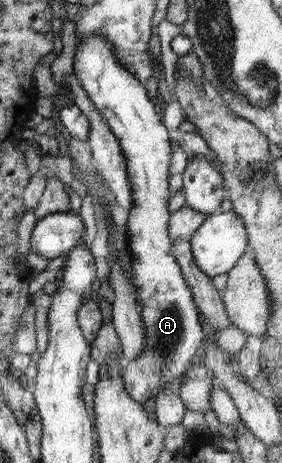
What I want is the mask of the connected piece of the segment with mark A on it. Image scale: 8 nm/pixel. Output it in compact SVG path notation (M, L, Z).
M91 35L78 43L74 55L73 72L77 75L86 93L98 112L108 122L108 128L118 139L126 158L128 180L132 186L134 204L129 209L126 235L133 259L131 279L134 296L141 306L140 315L145 325L145 346L138 357L129 360L121 371L125 388L131 399L144 404L150 398L162 394L165 388L174 387L182 373L192 367L194 355L203 349L204 331L200 327L198 305L194 293L177 259L170 253L168 219L170 210L170 139L168 128L162 125L154 103L148 99L148 90L143 82L130 73L117 59L112 45L101 35Z

